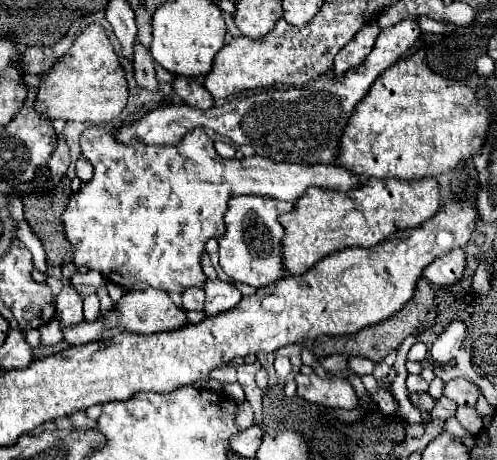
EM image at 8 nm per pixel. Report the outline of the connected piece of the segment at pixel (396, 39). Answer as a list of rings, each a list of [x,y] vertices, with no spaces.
[[[407,18],[395,26],[389,26],[379,32],[375,46],[367,60],[357,68],[347,70],[341,76],[321,76],[303,88],[287,88],[253,94],[249,98],[235,98],[227,104],[213,106],[209,110],[189,108],[183,104],[159,106],[145,114],[145,118],[135,120],[129,126],[117,128],[117,142],[123,144],[149,144],[149,146],[175,146],[195,128],[211,128],[235,144],[251,144],[255,152],[263,158],[271,158],[275,162],[293,162],[303,166],[315,164],[335,164],[341,152],[341,136],[355,112],[357,102],[365,98],[377,76],[393,66],[421,36],[417,22]]]

